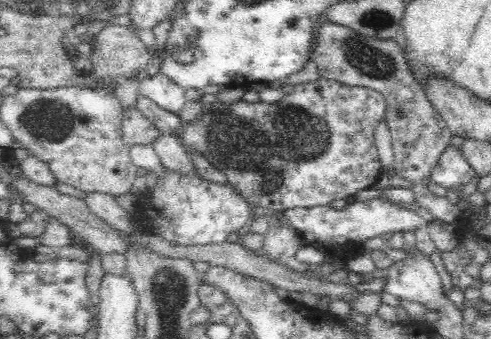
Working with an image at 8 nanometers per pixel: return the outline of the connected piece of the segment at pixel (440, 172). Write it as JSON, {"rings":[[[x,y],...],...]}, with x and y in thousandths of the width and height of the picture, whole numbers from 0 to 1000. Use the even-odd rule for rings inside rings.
{"rings":[[[912,431],[906,454],[880,493],[874,528],[908,558],[933,558],[967,522],[961,493],[939,451]]]}

